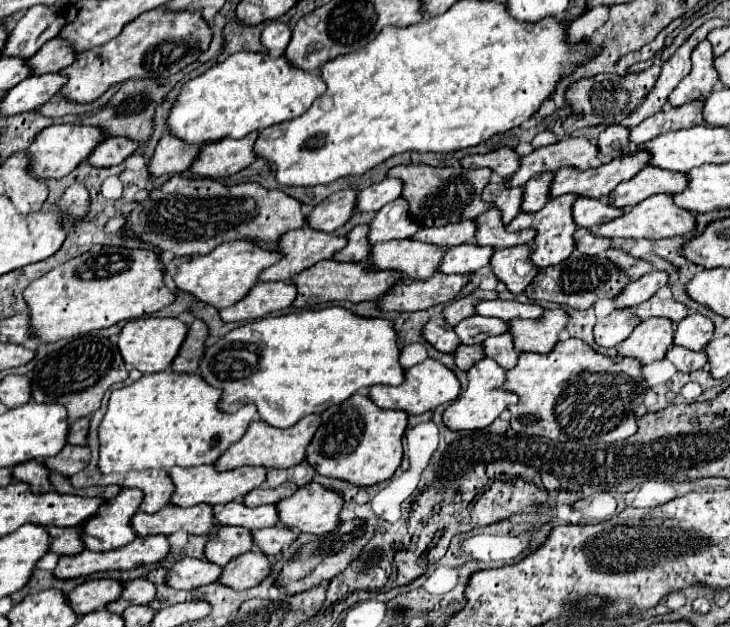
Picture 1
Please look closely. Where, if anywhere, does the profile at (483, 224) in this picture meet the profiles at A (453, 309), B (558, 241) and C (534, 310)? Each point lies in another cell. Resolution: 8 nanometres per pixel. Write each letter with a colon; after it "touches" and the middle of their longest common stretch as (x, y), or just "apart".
A: apart
B: touches (521, 230)
C: apart

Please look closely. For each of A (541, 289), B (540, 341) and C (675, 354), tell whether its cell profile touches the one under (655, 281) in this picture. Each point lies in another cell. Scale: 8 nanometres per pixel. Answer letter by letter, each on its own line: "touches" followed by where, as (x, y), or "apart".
A: touches (622, 290)
B: apart
C: apart

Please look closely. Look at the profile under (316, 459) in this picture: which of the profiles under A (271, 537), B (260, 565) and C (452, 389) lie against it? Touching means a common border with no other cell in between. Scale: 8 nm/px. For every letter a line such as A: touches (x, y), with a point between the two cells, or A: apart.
A: apart
B: apart
C: touches (383, 408)

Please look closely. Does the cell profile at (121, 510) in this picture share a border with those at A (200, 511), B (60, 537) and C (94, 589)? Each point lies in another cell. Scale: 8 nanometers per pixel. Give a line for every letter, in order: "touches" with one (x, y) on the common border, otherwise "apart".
A: touches (130, 522)
B: touches (81, 540)
C: apart

